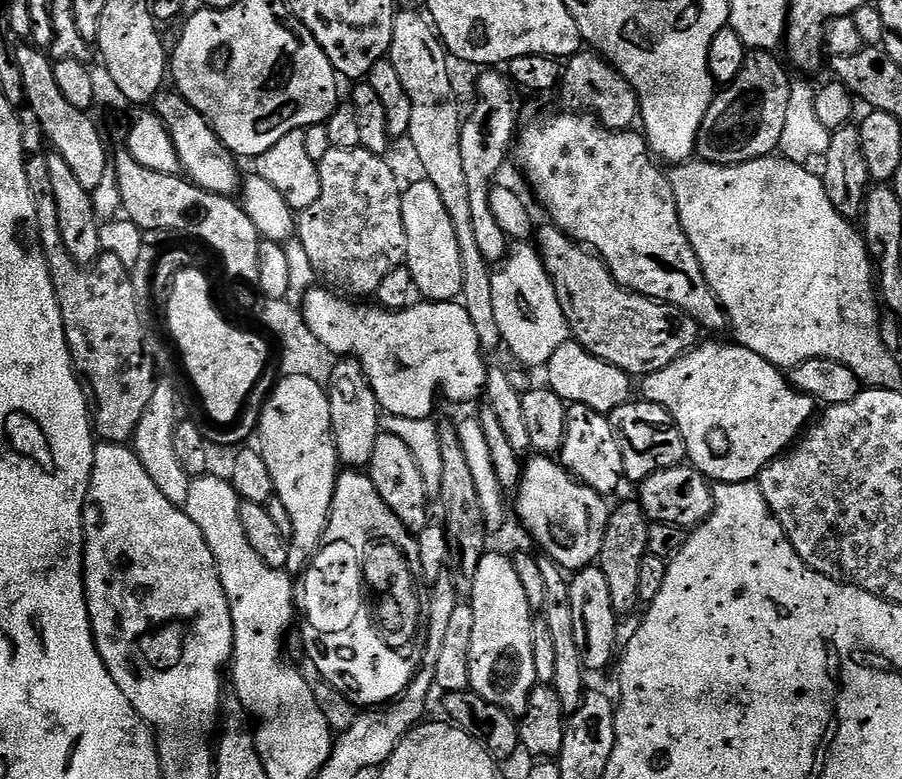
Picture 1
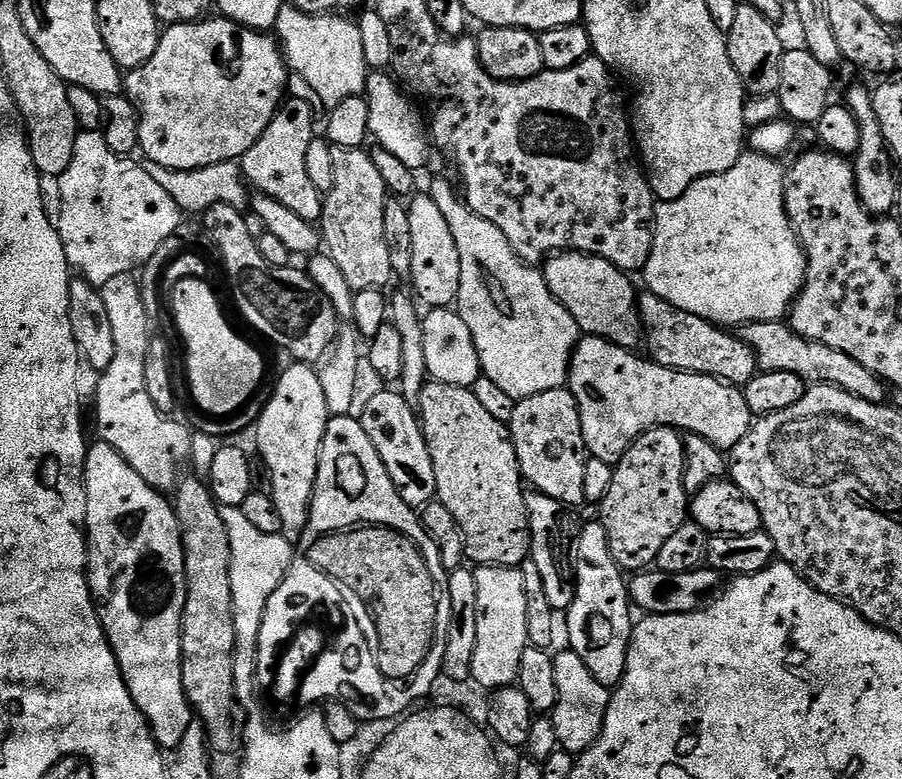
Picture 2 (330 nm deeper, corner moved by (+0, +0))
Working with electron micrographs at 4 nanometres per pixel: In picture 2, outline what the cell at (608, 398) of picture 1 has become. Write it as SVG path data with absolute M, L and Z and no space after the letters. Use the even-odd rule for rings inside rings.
M584 336L572 351L572 364L568 367L566 387L578 402L582 418L582 438L591 459L615 466L643 432L661 426L675 428L684 434L693 432L721 450L731 450L735 444L742 442L742 438L751 430L754 417L750 406L746 406L746 398L739 387L697 372L675 372L658 366L650 358L636 355L640 354L620 348L597 336Z

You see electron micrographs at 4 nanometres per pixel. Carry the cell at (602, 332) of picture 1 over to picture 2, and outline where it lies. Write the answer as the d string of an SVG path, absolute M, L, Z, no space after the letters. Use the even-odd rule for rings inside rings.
M645 291L638 300L640 318L642 321L642 340L648 344L647 355L658 366L669 368L675 372L697 372L703 376L712 376L733 386L743 386L750 383L758 374L754 350L746 346L739 335L730 333L698 318L694 314L686 314L686 310L678 310L670 306L653 292Z

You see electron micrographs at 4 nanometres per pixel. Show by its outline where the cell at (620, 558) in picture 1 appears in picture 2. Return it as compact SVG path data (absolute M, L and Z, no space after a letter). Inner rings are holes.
M651 428L628 447L619 464L612 469L610 490L598 505L598 522L606 530L610 554L625 573L635 574L651 569L662 546L690 516L690 493L684 485L684 436L675 428Z

